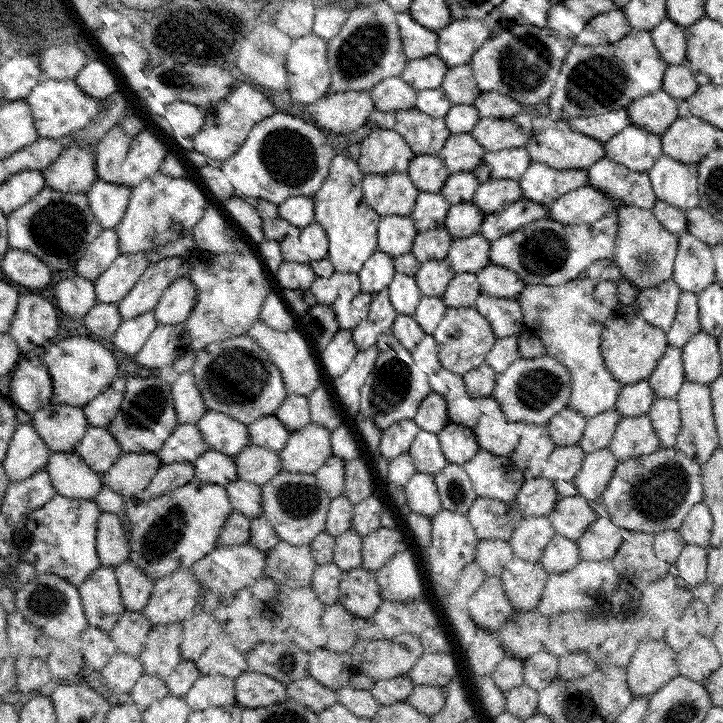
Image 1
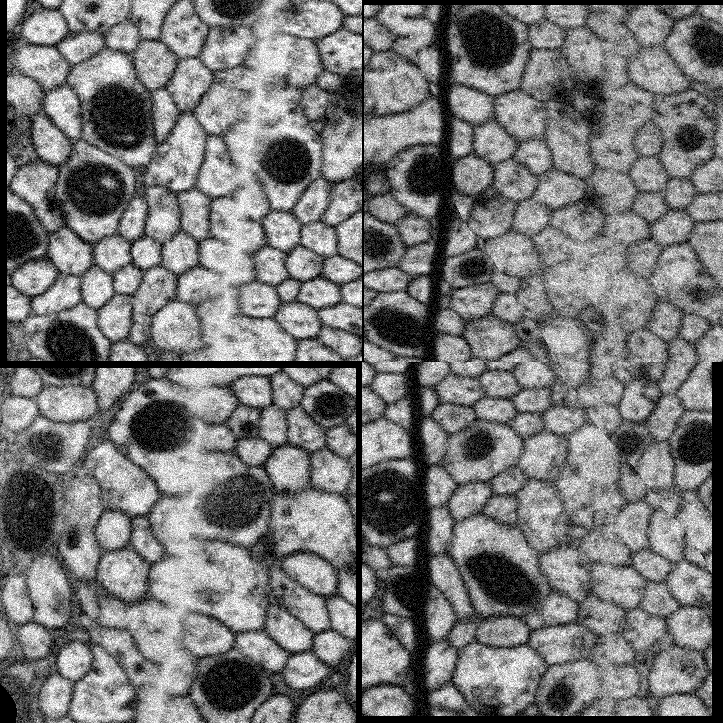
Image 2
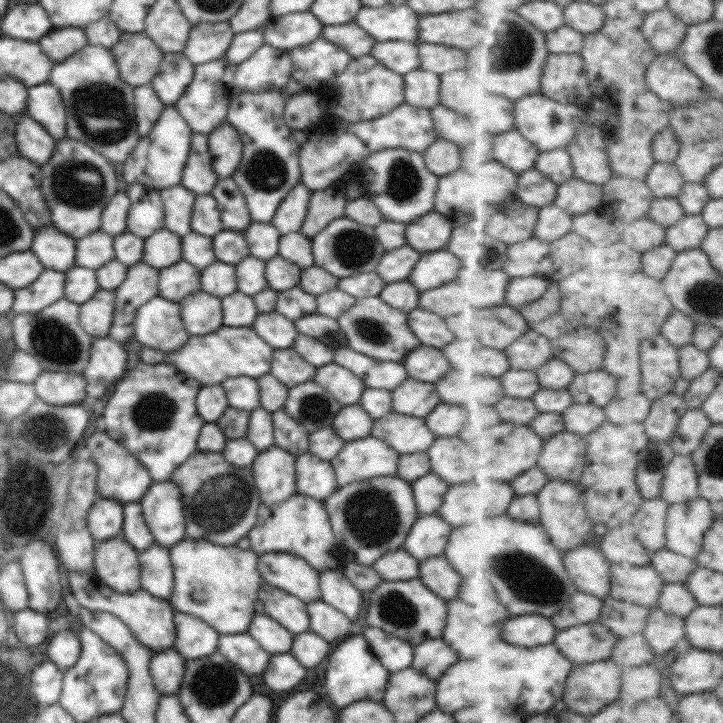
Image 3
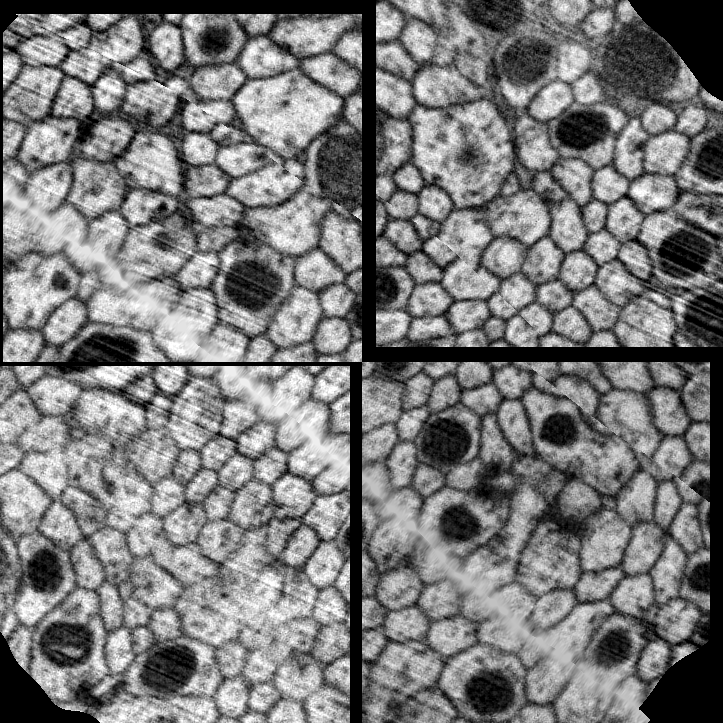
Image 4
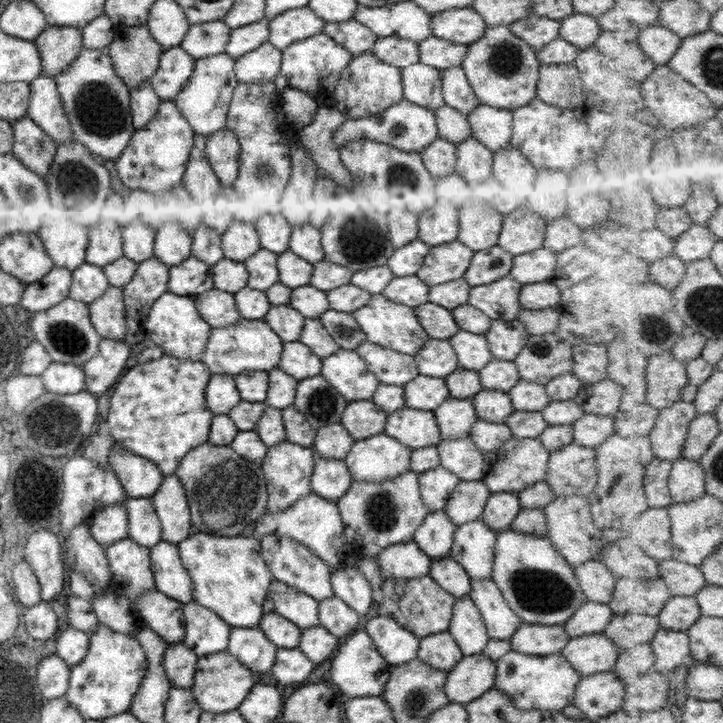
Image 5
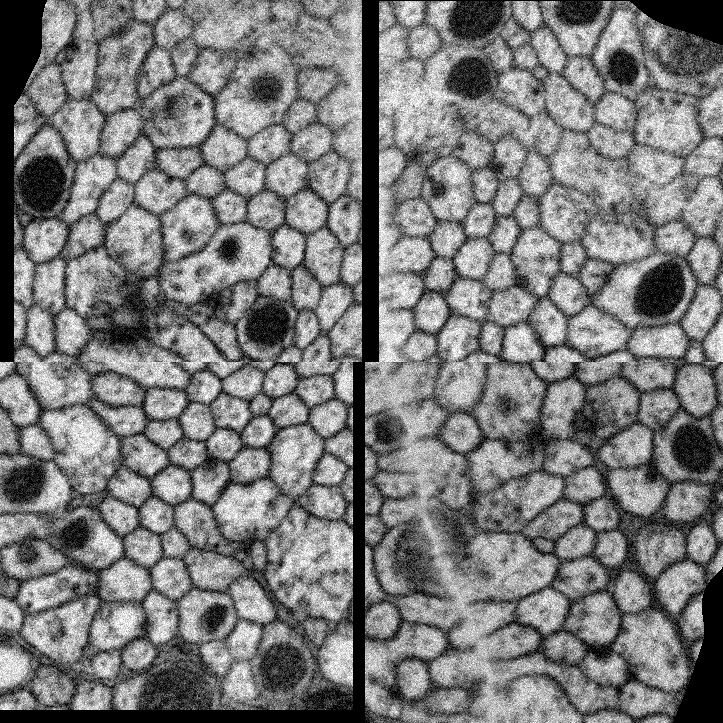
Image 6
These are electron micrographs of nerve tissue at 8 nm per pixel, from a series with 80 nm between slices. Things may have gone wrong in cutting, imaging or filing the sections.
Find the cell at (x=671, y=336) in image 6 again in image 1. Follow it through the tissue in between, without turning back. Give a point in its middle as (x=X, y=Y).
(x=167, y=477)

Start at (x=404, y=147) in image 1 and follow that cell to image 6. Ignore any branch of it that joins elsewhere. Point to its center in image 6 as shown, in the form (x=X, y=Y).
(x=245, y=513)

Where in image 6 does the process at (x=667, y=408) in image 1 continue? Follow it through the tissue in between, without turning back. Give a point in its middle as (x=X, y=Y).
(x=140, y=157)

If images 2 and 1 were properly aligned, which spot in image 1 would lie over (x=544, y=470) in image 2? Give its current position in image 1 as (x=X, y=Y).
(x=272, y=569)

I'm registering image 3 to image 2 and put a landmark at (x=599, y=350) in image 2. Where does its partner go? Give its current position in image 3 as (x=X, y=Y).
(x=614, y=355)

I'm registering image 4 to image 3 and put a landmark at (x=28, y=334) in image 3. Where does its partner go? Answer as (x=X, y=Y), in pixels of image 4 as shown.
(x=610, y=115)

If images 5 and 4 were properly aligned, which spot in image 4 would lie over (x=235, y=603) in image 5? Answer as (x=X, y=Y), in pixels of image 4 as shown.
(x=259, y=100)

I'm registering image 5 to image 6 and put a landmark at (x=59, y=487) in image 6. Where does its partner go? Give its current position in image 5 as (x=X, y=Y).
(x=113, y=149)

